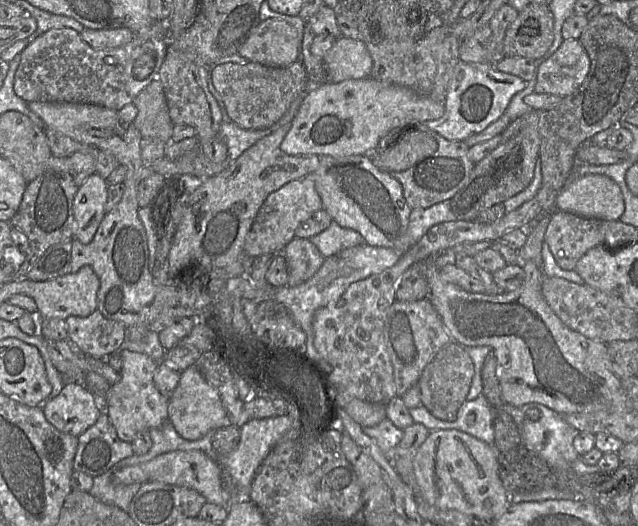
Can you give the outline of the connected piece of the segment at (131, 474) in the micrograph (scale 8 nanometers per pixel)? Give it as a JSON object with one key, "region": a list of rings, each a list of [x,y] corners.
{"region":[[[176,450],[158,455],[148,462],[119,469],[114,476],[116,483],[124,485],[157,481],[190,488],[204,496],[206,502],[225,507],[230,499],[230,494],[222,487],[221,470],[220,465],[202,451]]]}

